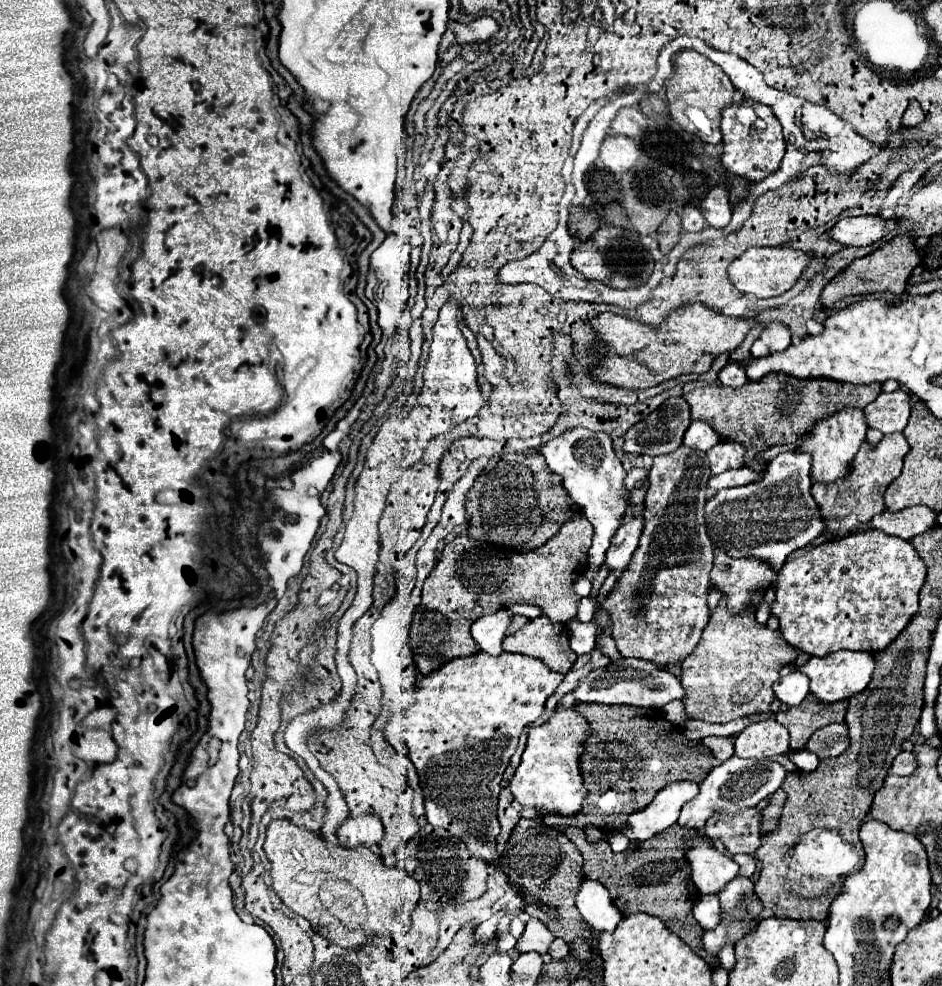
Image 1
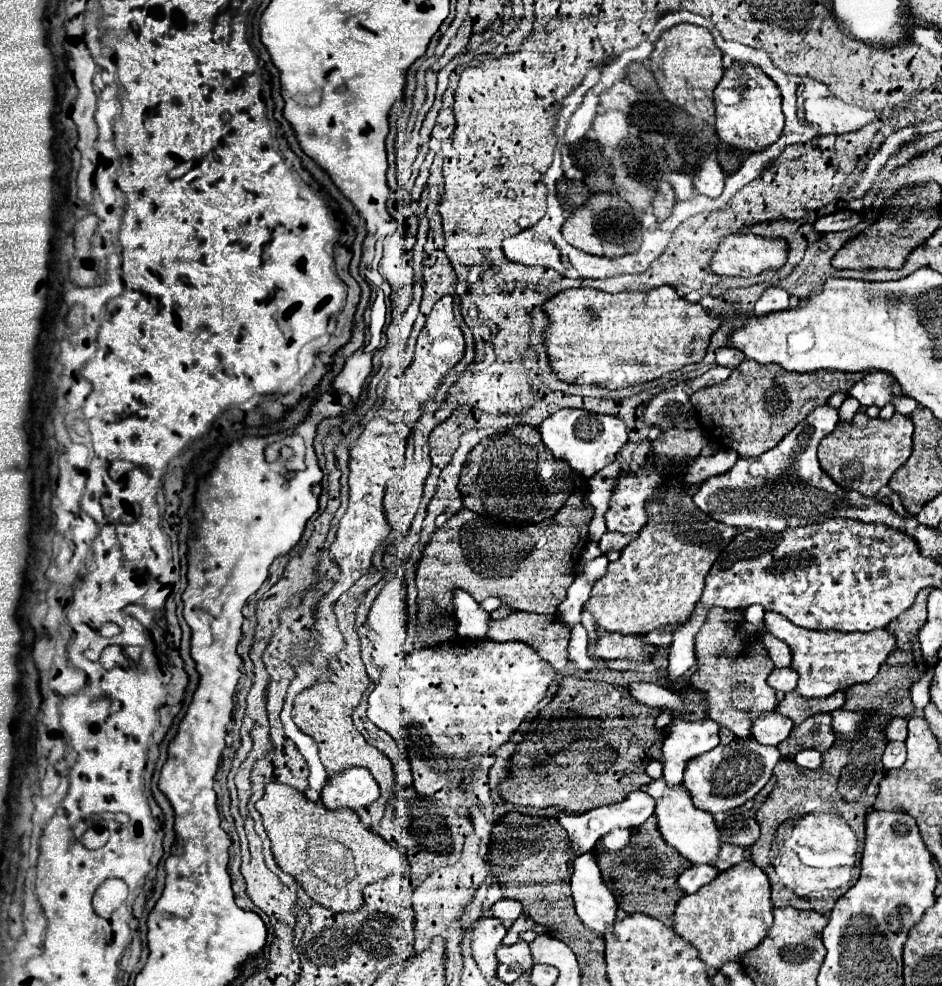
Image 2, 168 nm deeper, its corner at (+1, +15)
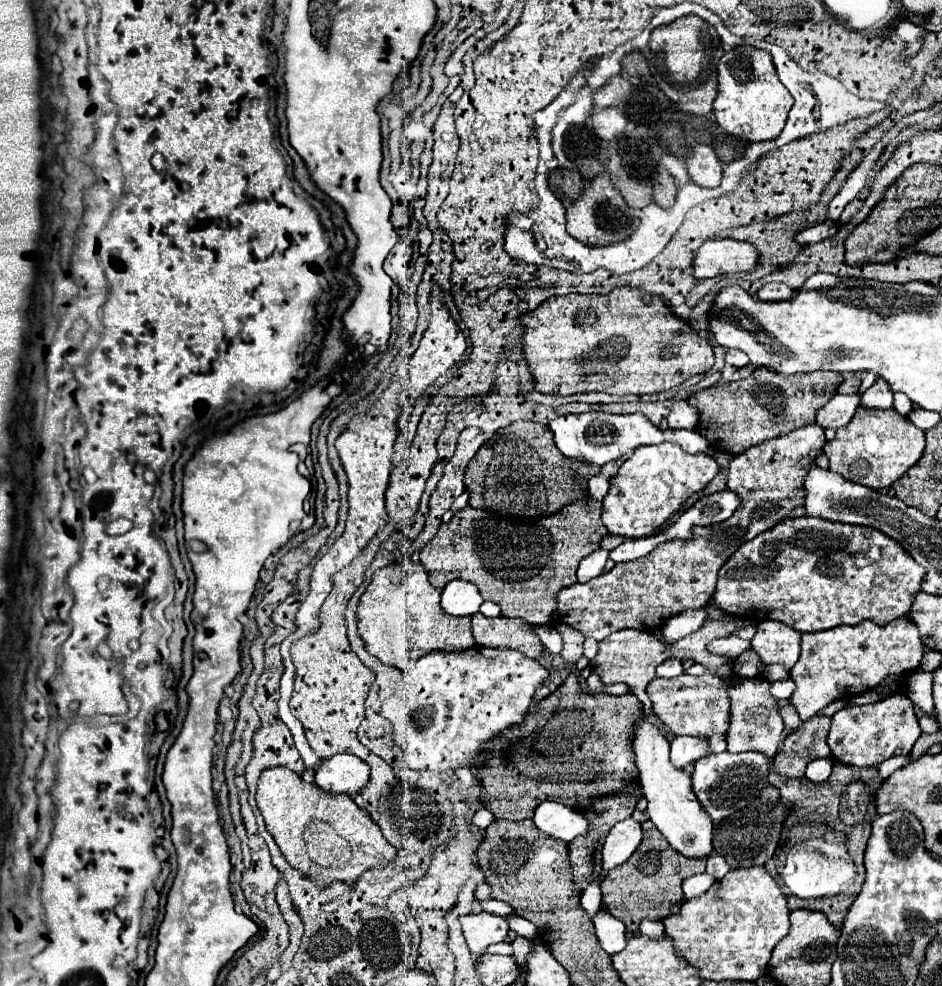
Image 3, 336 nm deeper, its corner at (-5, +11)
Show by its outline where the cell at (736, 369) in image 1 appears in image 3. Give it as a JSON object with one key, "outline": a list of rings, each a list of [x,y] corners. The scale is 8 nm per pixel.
{"outline":[[[728,350],[724,360],[726,360],[726,364],[730,364],[734,368],[742,368],[742,366],[746,366],[750,362],[748,356],[744,352],[738,352],[738,350]]]}

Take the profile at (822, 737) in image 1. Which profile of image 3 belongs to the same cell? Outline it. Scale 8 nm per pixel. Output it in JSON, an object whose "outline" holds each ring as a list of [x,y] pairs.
{"outline":[[[814,716],[792,734],[786,736],[782,748],[772,760],[776,772],[788,778],[802,778],[808,762],[816,758],[830,758],[830,746],[826,742],[830,732],[830,718]]]}

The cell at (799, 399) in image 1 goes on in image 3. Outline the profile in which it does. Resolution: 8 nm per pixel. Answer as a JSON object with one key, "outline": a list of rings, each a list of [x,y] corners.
{"outline":[[[758,368],[746,380],[710,386],[692,394],[688,402],[700,412],[700,422],[696,430],[708,438],[714,450],[726,450],[736,456],[764,440],[778,438],[814,424],[816,412],[828,400],[832,400],[842,380],[844,376],[838,372],[786,376],[766,368]]]}

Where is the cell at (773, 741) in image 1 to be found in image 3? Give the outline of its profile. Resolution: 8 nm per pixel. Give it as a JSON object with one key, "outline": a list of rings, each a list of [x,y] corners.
{"outline":[[[898,618],[886,624],[884,628],[866,620],[864,624],[858,626],[836,626],[832,630],[802,634],[802,652],[798,662],[790,670],[790,678],[796,682],[796,690],[790,698],[790,704],[796,706],[800,720],[808,722],[820,708],[828,706],[834,700],[850,700],[854,696],[864,694],[866,690],[876,688],[888,674],[904,674],[908,670],[918,668],[922,654],[924,654],[924,644],[920,640],[918,628],[906,618]]]}

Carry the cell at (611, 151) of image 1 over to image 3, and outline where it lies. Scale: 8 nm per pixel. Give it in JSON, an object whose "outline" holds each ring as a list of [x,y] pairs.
{"outline":[[[606,108],[606,110],[598,110],[598,112],[592,114],[592,124],[594,124],[594,132],[602,140],[610,142],[612,138],[616,138],[616,136],[620,136],[624,132],[628,120],[620,110]]]}

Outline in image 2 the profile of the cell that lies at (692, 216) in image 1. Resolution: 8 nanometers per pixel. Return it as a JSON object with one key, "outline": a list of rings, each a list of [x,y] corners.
{"outline":[[[670,172],[670,184],[672,184],[678,200],[688,200],[688,196],[694,194],[694,184],[692,184],[690,176],[684,172]]]}

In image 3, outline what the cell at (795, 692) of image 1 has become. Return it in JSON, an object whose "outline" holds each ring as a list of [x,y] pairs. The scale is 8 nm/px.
{"outline":[[[784,678],[784,680],[778,680],[778,682],[772,682],[772,696],[774,698],[790,698],[792,692],[796,690],[796,684],[792,678]]]}

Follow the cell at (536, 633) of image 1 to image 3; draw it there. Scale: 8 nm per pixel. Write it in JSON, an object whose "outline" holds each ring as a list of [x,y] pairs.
{"outline":[[[484,614],[472,616],[472,632],[478,646],[486,648],[514,648],[526,656],[540,660],[546,652],[532,624],[522,618],[488,618]]]}

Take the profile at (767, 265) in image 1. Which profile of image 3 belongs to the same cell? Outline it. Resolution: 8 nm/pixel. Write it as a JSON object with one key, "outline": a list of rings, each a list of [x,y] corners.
{"outline":[[[732,238],[708,240],[698,250],[694,258],[694,276],[714,278],[732,272],[752,272],[760,262],[760,252],[750,242],[740,242]]]}

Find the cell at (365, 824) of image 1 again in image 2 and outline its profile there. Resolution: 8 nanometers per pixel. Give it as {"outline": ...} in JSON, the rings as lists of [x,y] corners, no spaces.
{"outline":[[[350,766],[334,776],[328,776],[328,784],[320,792],[320,800],[326,808],[368,808],[380,796],[378,784],[372,774],[362,766]]]}

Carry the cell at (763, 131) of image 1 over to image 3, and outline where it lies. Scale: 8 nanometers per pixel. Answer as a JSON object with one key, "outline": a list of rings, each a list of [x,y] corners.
{"outline":[[[744,44],[722,56],[718,64],[718,96],[714,102],[714,116],[726,134],[748,142],[774,140],[786,124],[792,102],[792,94],[778,80],[768,52]]]}

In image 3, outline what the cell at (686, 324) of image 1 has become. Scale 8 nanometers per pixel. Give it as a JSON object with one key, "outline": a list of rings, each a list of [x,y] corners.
{"outline":[[[616,288],[616,292],[610,292],[606,296],[598,296],[598,294],[568,294],[568,296],[554,296],[548,298],[546,302],[542,302],[536,310],[530,310],[522,316],[522,324],[526,326],[526,334],[524,334],[524,358],[532,370],[534,382],[536,382],[536,390],[544,392],[544,394],[558,394],[558,396],[570,396],[570,394],[578,394],[578,392],[606,392],[606,394],[654,394],[654,392],[664,392],[670,390],[678,384],[682,384],[684,380],[688,380],[694,374],[700,372],[708,372],[714,364],[714,354],[712,354],[712,346],[706,338],[702,338],[698,332],[694,332],[692,324],[680,316],[676,316],[664,302],[662,296],[656,294],[648,294],[640,288]]]}

